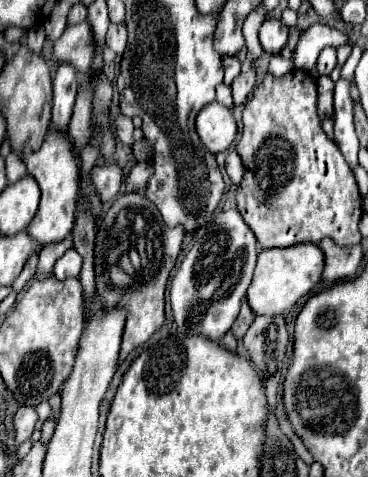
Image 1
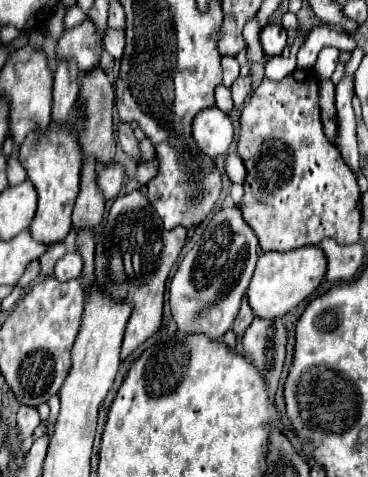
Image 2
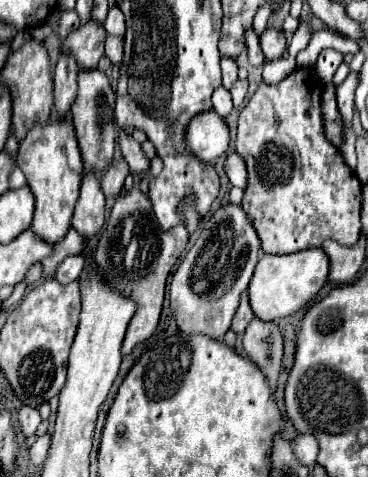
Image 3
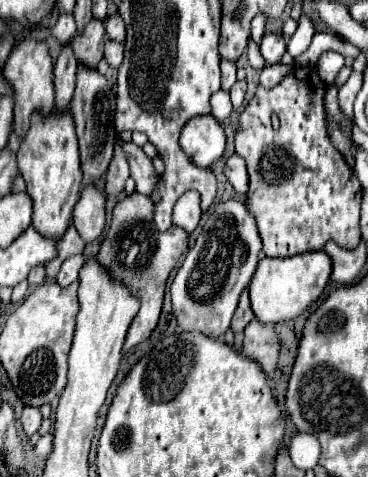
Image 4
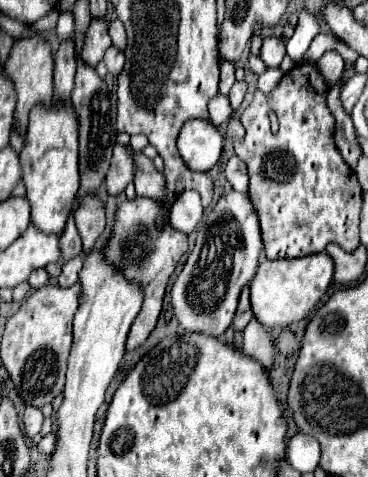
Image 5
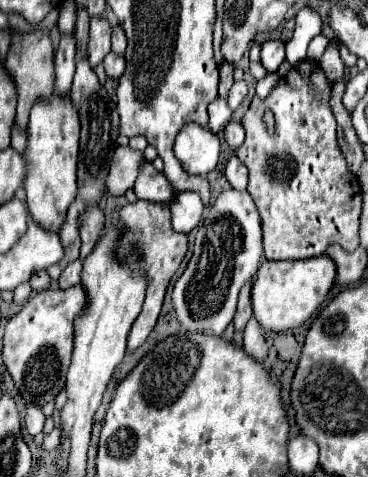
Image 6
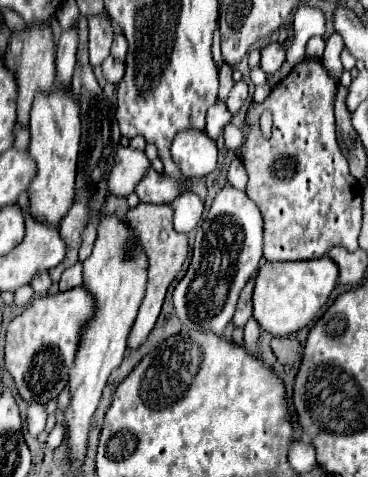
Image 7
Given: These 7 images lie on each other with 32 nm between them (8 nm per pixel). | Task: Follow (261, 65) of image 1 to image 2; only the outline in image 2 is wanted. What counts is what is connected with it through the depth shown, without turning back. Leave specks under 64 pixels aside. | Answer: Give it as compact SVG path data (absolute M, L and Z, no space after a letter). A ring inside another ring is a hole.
M265 56L263 62L249 65L252 79L251 93L258 87L258 85L261 84L262 80L264 79L264 69L268 59L269 58Z

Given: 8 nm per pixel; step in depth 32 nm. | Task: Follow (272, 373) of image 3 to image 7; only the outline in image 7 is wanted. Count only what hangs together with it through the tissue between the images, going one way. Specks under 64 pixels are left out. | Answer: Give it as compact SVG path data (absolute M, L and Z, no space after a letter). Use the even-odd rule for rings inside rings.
M250 318L244 326L244 346L252 354L258 354L258 334L260 334L260 326L256 324L254 318Z

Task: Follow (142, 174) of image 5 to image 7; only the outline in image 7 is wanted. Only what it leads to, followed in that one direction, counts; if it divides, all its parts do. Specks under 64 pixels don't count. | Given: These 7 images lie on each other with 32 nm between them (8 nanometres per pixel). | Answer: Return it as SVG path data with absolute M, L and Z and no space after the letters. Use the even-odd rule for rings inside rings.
M152 168L148 170L148 176L144 176L144 180L136 186L138 198L150 204L172 204L176 198L190 190L192 188L188 188L188 184L178 184L170 176L158 174Z

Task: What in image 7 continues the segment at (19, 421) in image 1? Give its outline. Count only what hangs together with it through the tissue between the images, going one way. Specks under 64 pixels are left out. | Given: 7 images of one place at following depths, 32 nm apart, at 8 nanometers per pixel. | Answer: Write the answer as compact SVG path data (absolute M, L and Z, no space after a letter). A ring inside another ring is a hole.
M30 404L28 406L28 414L26 414L26 422L28 422L28 430L32 436L38 436L44 432L46 426L46 408L42 404Z

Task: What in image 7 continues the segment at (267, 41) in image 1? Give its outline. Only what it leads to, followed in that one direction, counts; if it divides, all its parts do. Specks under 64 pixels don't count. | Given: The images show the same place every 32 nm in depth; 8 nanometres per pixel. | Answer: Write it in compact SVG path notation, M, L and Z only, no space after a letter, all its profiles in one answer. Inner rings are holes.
M272 42L268 44L264 50L262 50L262 62L260 62L260 68L272 76L280 70L280 66L284 64L286 60L286 52L284 52L284 46L278 44L278 42Z

